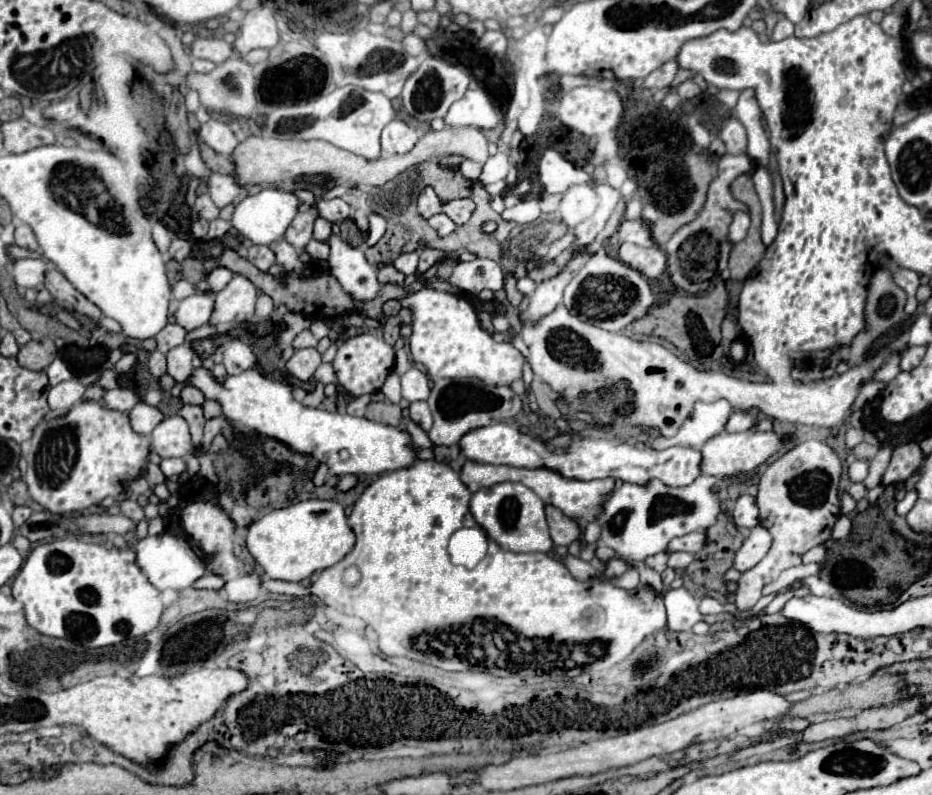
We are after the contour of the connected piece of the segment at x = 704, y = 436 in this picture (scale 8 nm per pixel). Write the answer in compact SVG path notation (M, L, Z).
M717 400L711 404L697 402L693 414L681 426L679 434L671 438L673 440L671 446L691 446L691 448L703 446L711 436L723 432L731 412L733 408L727 400Z

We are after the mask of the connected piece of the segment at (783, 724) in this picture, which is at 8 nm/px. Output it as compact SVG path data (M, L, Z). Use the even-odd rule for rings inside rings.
M791 718L791 720L781 720L779 722L779 730L789 730L789 732L801 732L809 726L807 720L803 718Z

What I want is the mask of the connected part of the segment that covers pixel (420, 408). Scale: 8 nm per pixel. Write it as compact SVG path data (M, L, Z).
M411 402L409 406L409 416L415 424L419 424L425 432L431 430L431 424L433 424L433 416L431 416L431 410L427 406L427 402Z

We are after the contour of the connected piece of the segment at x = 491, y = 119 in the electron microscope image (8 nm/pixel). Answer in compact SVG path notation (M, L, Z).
M467 90L467 94L455 102L445 116L449 126L475 126L491 130L501 120L501 112L493 106L485 90Z

